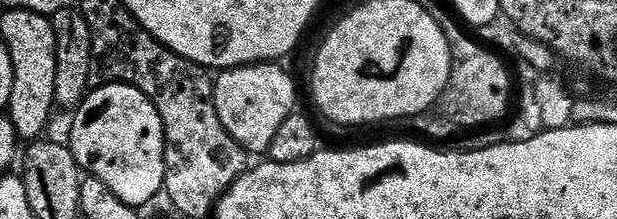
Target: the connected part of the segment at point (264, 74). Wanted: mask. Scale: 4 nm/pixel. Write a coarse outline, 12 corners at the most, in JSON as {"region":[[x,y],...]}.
{"region":[[279,64],[214,79],[221,124],[266,155],[296,113],[295,82]]}

